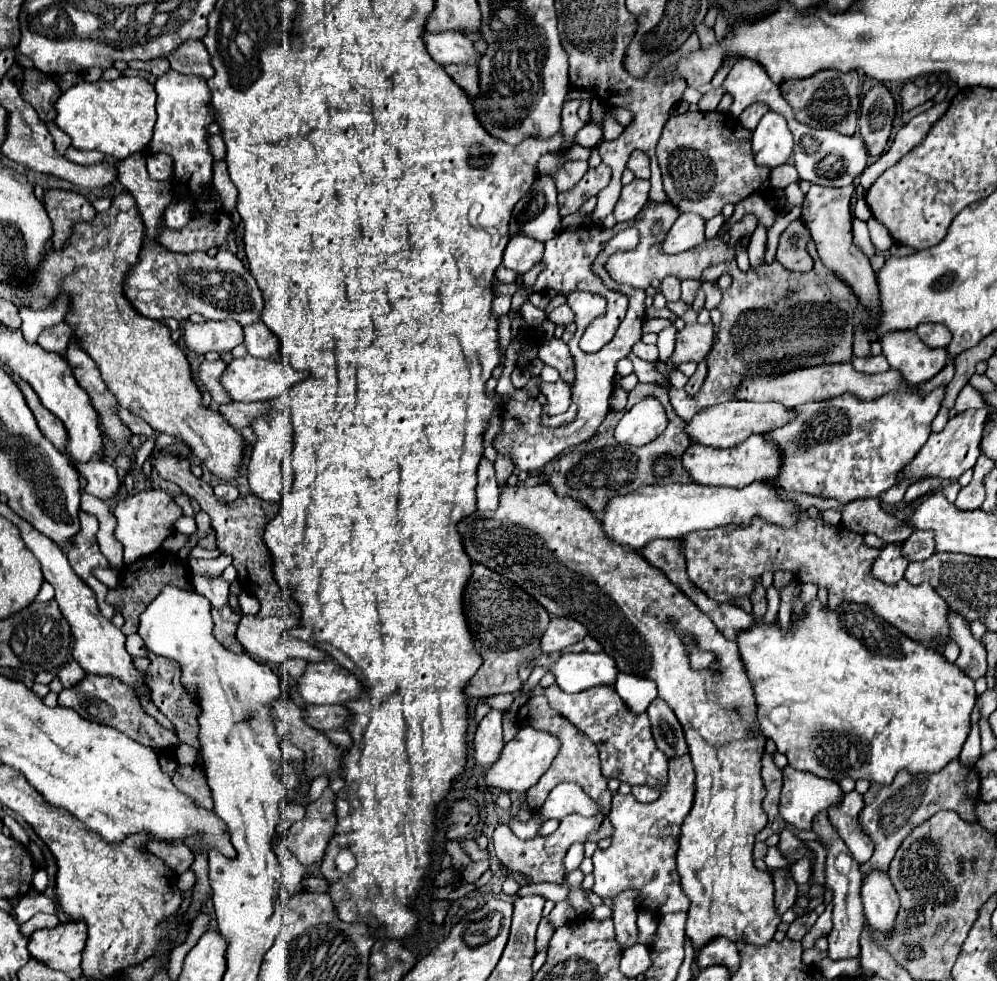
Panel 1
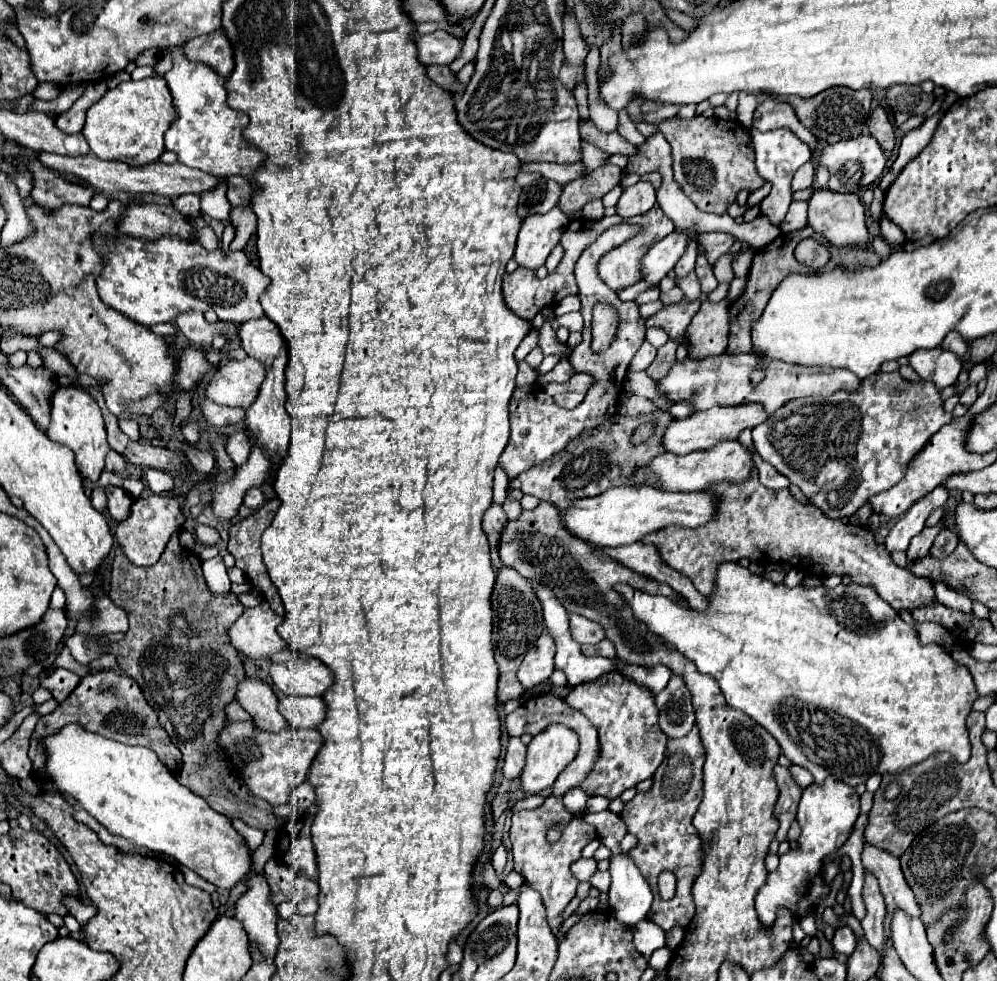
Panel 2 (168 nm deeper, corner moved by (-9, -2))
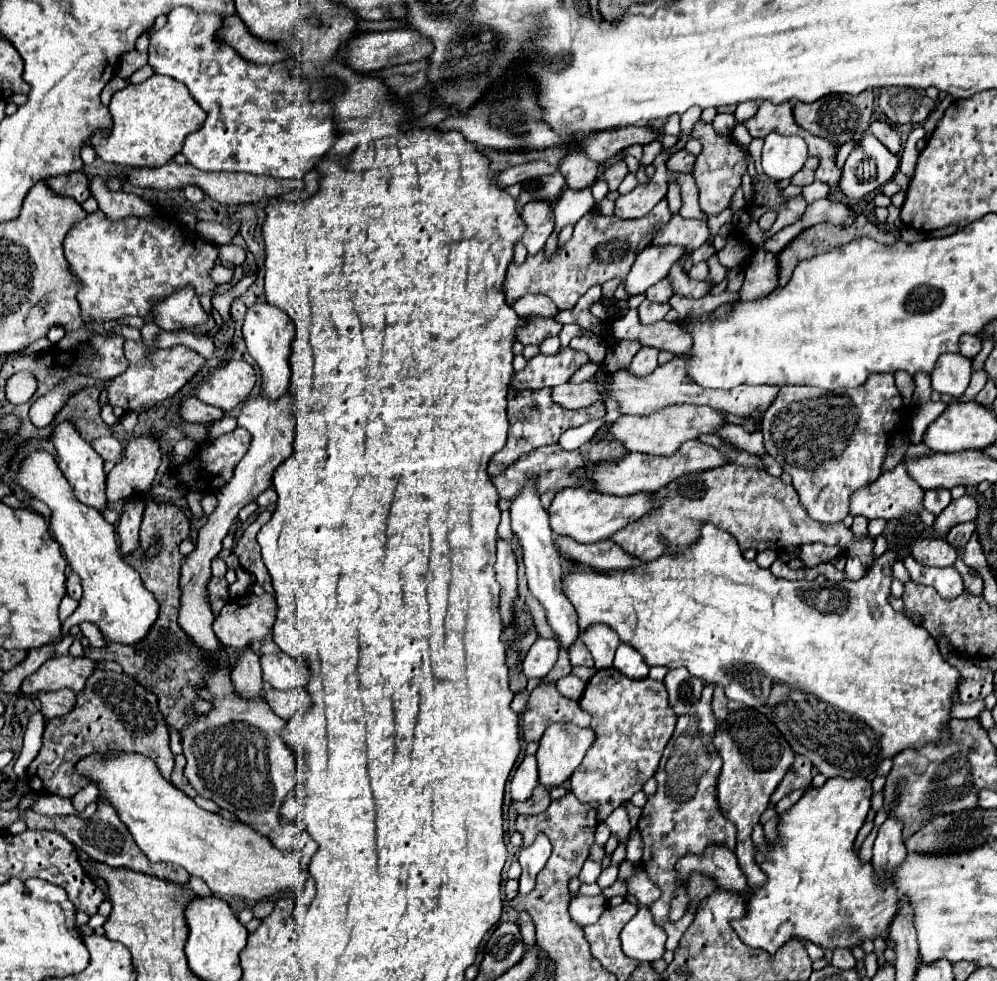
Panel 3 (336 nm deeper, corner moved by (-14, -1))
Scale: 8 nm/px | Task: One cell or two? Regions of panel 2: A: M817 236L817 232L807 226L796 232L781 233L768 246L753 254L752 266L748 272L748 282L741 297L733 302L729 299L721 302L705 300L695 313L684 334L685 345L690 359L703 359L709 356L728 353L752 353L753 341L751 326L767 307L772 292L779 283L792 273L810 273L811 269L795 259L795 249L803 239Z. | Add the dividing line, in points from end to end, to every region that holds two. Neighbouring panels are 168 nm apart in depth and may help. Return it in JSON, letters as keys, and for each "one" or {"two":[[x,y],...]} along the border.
{"A":{"two":[[730,302],[727,309],[729,314],[729,331],[725,348],[726,352]]}}

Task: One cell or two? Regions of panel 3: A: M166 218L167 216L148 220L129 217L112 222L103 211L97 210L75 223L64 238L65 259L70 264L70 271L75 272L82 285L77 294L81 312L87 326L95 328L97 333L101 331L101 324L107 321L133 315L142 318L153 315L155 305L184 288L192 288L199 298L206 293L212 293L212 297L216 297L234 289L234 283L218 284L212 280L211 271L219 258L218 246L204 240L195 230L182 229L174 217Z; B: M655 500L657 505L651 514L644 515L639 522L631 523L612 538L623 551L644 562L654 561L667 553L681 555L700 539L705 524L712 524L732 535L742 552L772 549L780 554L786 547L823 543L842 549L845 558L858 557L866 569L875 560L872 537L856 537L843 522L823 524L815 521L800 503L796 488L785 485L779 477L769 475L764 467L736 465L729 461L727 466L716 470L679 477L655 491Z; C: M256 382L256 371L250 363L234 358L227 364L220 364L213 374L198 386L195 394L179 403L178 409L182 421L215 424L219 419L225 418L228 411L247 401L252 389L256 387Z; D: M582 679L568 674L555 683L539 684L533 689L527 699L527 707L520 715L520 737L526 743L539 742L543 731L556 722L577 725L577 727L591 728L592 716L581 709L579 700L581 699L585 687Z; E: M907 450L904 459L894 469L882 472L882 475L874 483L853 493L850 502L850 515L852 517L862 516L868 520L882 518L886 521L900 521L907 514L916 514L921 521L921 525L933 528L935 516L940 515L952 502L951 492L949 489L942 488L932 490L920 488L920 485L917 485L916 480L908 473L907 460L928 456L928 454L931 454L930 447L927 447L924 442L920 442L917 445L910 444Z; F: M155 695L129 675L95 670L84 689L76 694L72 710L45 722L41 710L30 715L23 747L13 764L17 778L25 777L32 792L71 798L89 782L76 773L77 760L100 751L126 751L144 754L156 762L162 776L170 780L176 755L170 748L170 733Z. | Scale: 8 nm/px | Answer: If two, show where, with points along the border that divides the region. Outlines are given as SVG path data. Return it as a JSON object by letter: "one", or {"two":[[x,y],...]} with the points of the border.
{"A":"one","B":"one","C":{"two":[[194,395],[209,404],[218,406],[226,412]]},"D":{"two":[[555,683],[555,688],[562,694],[578,701]]},"E":{"two":[[925,490],[924,507],[935,515]]},"F":{"two":[[45,722],[40,747],[35,757],[27,766],[25,775]]}}

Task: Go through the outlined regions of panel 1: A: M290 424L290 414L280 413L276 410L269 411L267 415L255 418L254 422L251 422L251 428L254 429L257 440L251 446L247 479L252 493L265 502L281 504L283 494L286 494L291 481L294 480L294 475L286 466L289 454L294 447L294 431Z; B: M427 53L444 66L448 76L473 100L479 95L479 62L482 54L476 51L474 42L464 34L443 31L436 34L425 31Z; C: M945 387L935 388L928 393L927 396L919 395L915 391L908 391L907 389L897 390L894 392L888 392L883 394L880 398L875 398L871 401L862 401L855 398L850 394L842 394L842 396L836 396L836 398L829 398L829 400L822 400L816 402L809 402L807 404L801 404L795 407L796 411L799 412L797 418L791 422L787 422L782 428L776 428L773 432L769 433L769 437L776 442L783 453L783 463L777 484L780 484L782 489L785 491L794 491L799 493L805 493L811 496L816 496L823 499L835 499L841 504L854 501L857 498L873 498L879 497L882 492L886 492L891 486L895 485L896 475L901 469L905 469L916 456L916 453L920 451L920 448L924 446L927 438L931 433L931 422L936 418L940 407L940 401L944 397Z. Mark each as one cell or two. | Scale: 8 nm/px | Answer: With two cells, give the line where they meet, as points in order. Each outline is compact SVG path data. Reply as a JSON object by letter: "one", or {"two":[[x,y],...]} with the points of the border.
{"A":"one","B":{"two":[[444,66],[451,64],[477,66]]},"C":"one"}

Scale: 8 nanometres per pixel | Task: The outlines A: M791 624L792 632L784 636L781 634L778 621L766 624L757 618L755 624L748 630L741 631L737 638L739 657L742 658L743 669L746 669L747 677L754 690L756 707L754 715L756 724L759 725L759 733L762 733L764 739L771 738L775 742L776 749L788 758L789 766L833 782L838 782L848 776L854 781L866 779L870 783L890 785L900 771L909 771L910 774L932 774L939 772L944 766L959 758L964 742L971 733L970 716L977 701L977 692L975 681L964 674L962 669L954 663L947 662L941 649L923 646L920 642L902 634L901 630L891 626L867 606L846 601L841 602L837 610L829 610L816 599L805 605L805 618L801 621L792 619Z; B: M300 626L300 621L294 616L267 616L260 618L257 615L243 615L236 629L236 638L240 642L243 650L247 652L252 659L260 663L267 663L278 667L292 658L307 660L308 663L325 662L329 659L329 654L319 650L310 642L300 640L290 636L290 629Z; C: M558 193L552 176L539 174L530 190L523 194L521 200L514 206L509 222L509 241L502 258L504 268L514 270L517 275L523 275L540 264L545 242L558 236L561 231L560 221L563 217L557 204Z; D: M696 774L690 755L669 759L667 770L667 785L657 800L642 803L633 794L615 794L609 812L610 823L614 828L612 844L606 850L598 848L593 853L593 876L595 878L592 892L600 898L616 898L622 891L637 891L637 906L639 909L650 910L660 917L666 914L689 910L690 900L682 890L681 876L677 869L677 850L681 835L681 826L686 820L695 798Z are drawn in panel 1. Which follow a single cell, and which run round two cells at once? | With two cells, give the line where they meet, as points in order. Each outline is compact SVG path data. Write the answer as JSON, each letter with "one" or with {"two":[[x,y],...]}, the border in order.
{"A":"one","B":"one","C":{"two":[[509,237],[516,233],[522,233],[544,243]]},"D":"one"}

